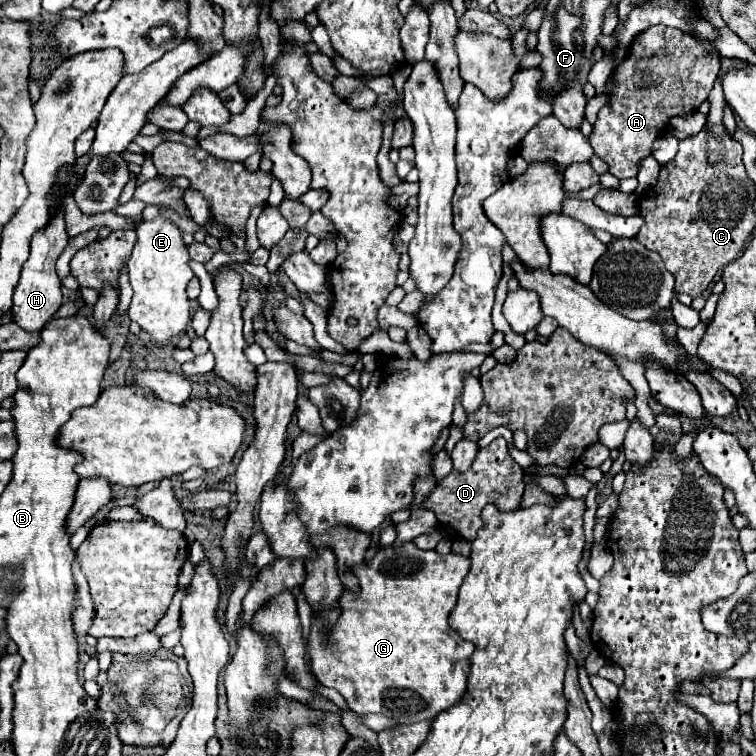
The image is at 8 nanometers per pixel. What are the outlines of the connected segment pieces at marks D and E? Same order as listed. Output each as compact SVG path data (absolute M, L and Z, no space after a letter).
M498 437L488 447L478 449L476 459L472 461L472 467L468 471L462 473L452 469L448 477L438 481L436 487L428 493L424 507L438 517L440 525L452 527L466 541L474 541L480 529L480 513L484 505L492 503L500 511L512 511L520 505L522 493L524 493L524 469L510 457L506 439Z
M158 215L152 221L142 221L136 227L136 235L138 241L128 259L130 285L134 289L128 315L146 333L150 333L154 341L168 341L184 333L190 321L186 285L194 277L194 271L190 267L188 247L182 241L182 231L166 215Z

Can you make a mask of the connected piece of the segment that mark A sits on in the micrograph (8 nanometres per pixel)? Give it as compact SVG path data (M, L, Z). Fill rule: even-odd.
M654 25L642 33L642 37L658 37L658 41L666 43L660 43L660 51L656 55L648 55L644 47L634 47L628 61L618 65L616 73L611 75L610 103L600 109L588 137L594 153L606 161L608 171L618 179L638 175L640 161L650 155L654 139L666 131L668 119L696 111L708 97L720 71L720 57L706 51L700 41L680 29ZM640 59L650 67L648 73L634 69Z

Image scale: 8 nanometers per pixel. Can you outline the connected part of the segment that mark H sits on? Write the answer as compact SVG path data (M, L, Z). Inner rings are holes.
M56 211L52 221L48 223L48 227L38 231L36 237L32 237L30 257L22 267L22 277L14 291L14 305L12 305L10 313L12 313L12 321L16 325L20 325L24 331L30 331L30 333L40 331L62 305L60 277L56 275L54 265L66 245L68 245L68 235L66 235L66 227L64 227L64 217L60 217L60 213Z

